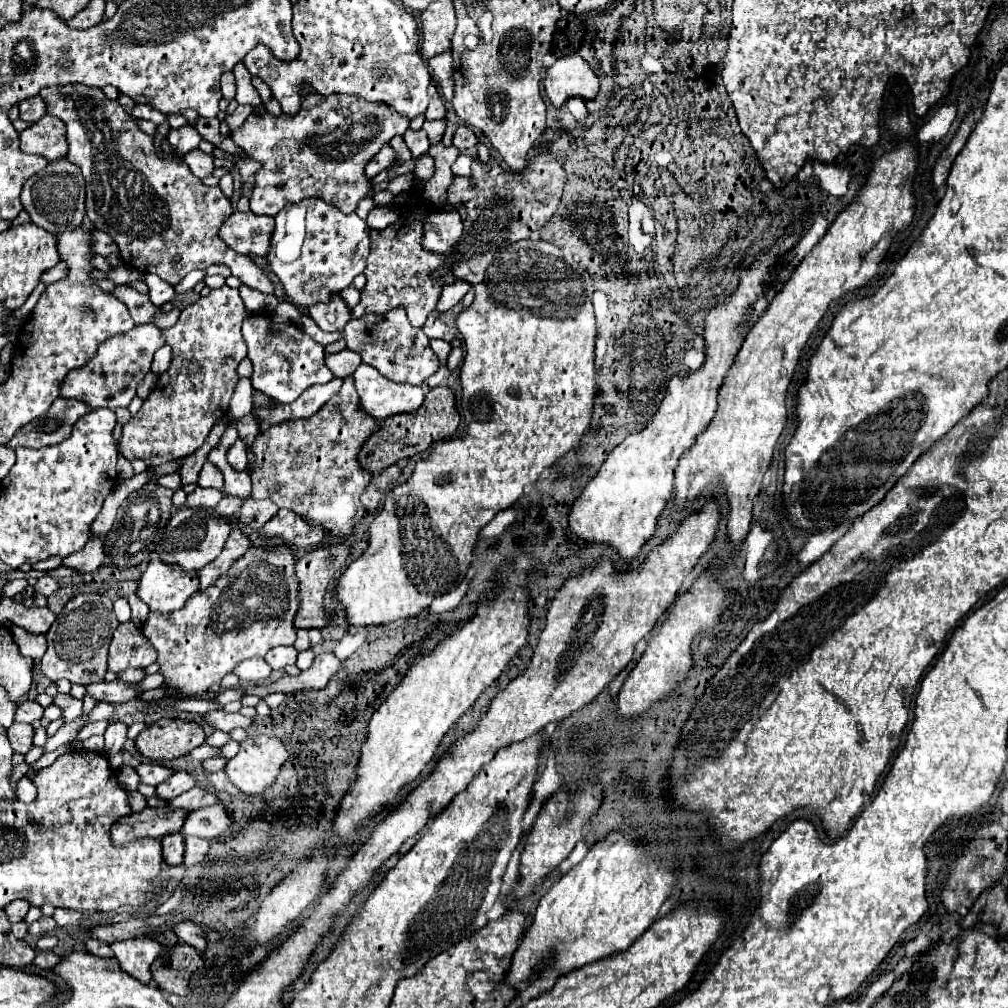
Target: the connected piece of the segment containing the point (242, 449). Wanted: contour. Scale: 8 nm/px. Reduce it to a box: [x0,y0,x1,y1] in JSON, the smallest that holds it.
[227,439,249,471]

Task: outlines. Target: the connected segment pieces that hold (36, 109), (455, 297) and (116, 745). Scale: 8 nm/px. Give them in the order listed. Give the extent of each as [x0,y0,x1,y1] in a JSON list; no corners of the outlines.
[[19,95,45,123],[435,281,471,313],[103,721,127,757]]

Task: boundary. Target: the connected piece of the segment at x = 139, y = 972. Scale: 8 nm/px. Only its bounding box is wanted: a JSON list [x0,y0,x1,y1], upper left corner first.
[111,937,163,983]

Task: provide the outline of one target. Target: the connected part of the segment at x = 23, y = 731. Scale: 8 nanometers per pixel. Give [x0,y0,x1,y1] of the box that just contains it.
[7,723,33,755]

